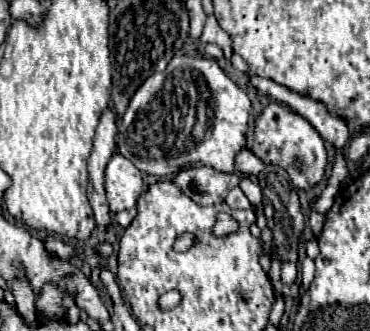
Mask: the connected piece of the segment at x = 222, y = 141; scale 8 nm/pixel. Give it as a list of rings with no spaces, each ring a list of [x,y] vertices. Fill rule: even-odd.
[[[176,54],[164,72],[152,74],[132,96],[118,126],[116,146],[140,172],[152,176],[174,176],[194,164],[232,174],[236,154],[246,148],[250,110],[252,102],[246,92],[224,74],[214,58]],[[194,146],[200,146],[198,162],[188,158]]]

